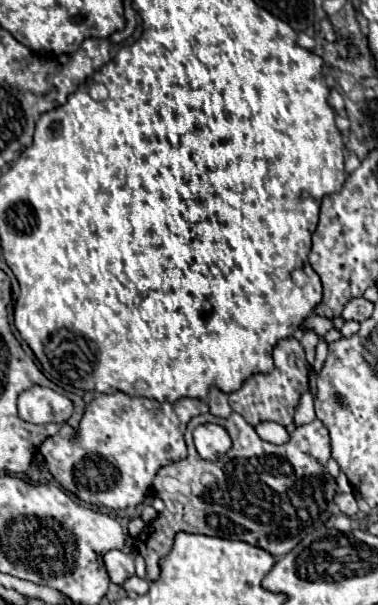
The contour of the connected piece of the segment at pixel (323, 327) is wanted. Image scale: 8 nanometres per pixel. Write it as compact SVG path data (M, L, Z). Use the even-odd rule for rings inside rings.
M315 316L304 322L302 329L312 329L315 333L323 337L329 330L333 328L333 322L331 319L327 319L321 316Z

